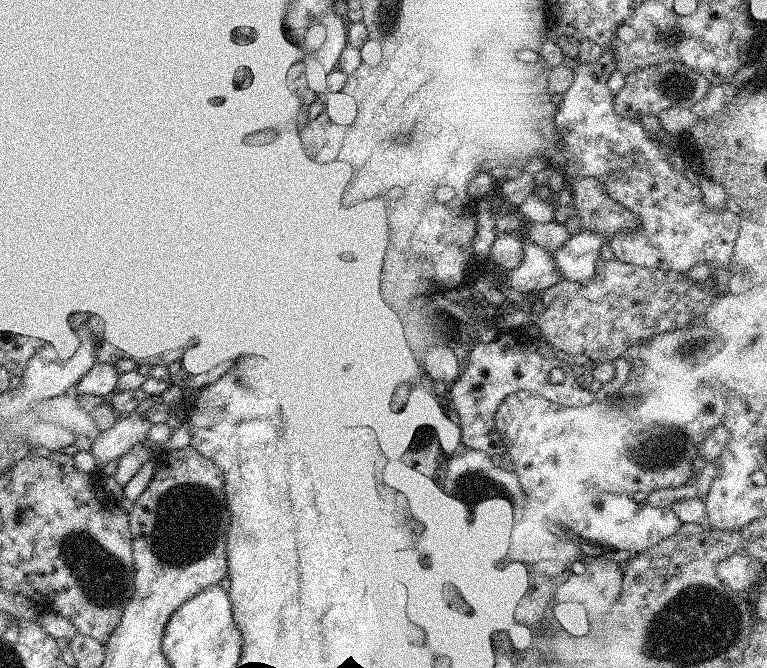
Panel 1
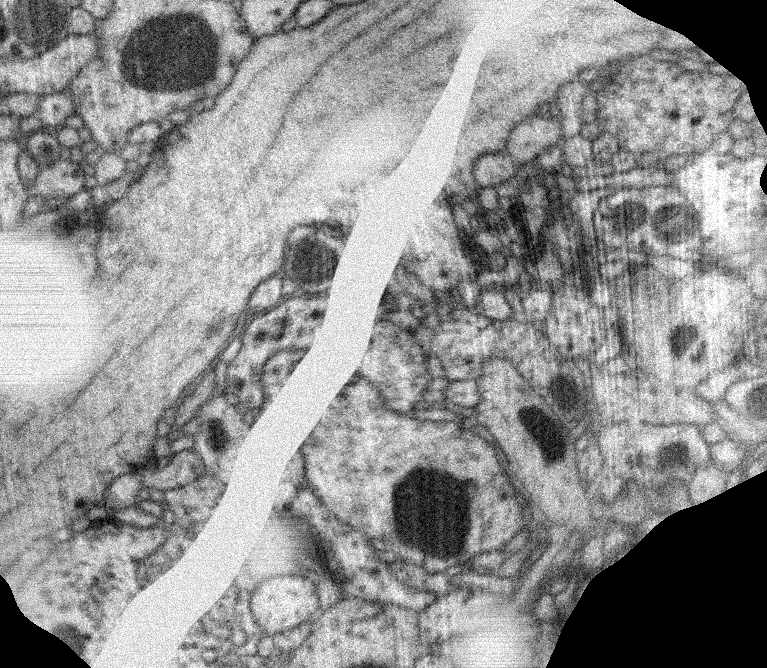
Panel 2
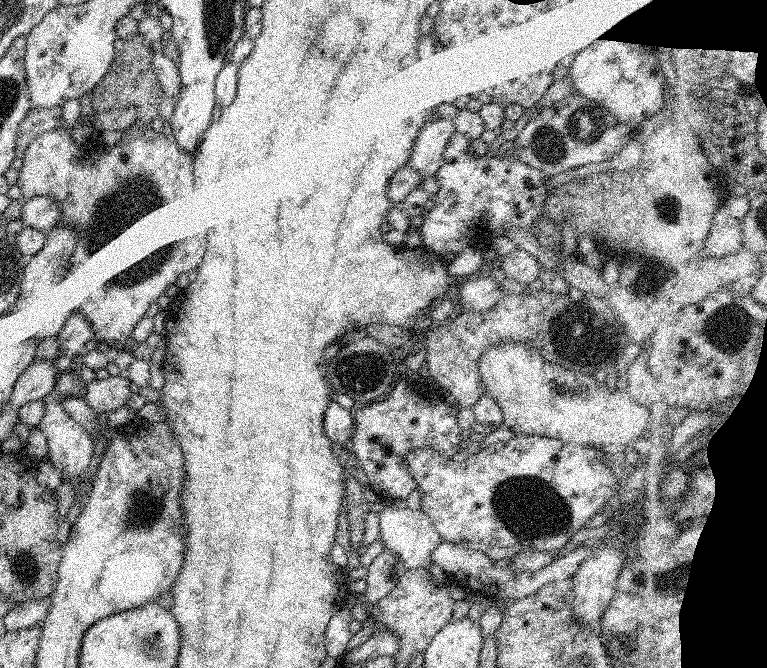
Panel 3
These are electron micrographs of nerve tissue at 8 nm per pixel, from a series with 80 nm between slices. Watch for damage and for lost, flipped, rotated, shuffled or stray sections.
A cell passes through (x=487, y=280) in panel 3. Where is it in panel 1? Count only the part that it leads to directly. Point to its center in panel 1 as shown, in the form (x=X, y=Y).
(x=536, y=273)

